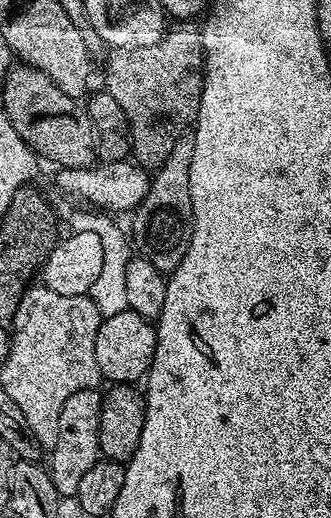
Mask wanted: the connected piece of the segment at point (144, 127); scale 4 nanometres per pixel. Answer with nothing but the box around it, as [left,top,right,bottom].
[103,25,200,169]

